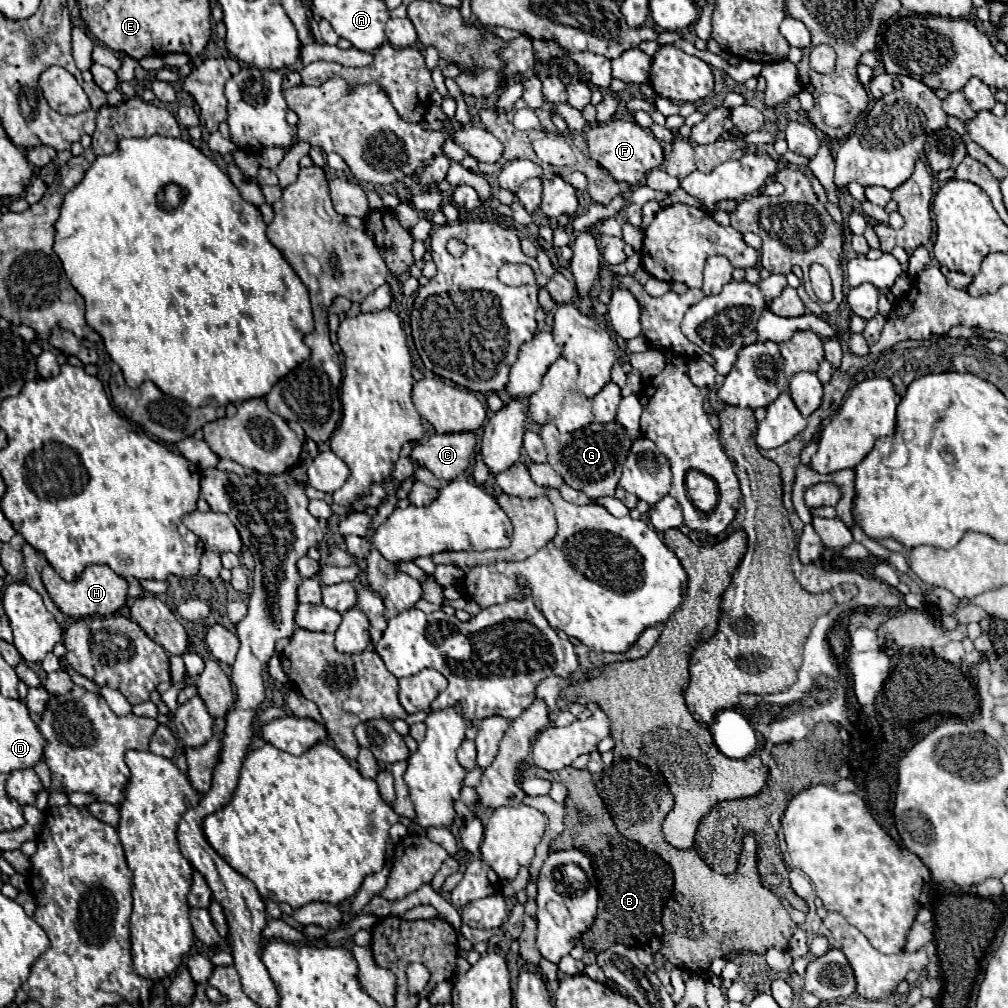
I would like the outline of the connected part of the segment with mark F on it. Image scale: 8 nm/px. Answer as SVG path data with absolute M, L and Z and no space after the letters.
M614 117L612 121L590 127L586 131L586 143L588 143L588 155L592 159L596 159L616 181L626 181L630 185L632 181L636 181L638 185L650 169L660 167L664 161L664 153L658 139L650 131L644 131L638 123L628 119Z

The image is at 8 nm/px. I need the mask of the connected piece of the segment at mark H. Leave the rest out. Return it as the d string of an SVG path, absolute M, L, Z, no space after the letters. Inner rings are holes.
M50 565L44 567L42 571L42 581L44 587L50 595L50 599L54 601L54 605L68 617L86 617L86 615L110 615L114 611L118 611L124 603L126 603L126 589L128 583L126 579L122 579L120 575L116 575L108 565L90 565L82 571L82 575L68 583L64 581Z

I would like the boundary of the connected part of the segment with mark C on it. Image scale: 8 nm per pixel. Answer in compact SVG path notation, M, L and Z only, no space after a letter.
M434 433L426 443L412 447L412 459L430 469L438 479L452 481L464 473L476 449L474 433Z

